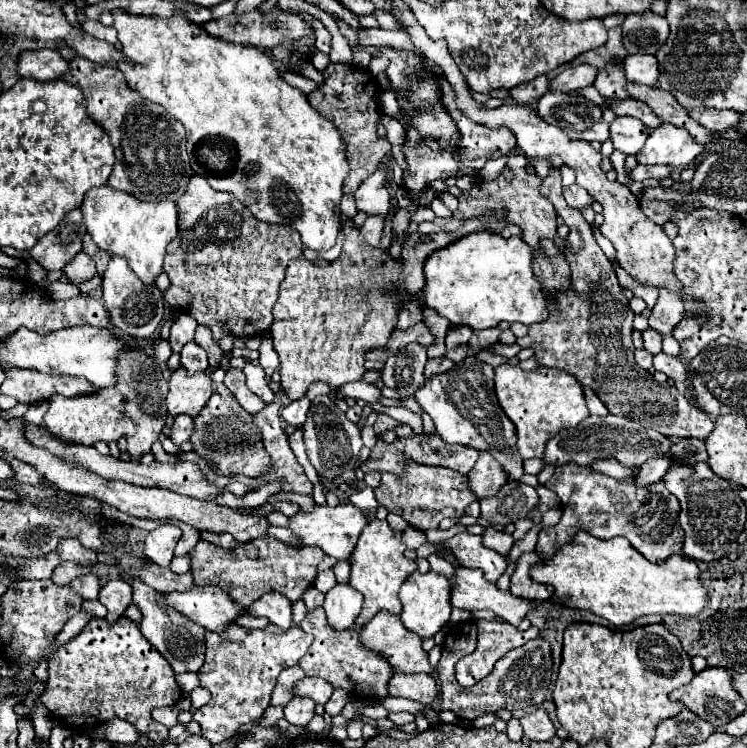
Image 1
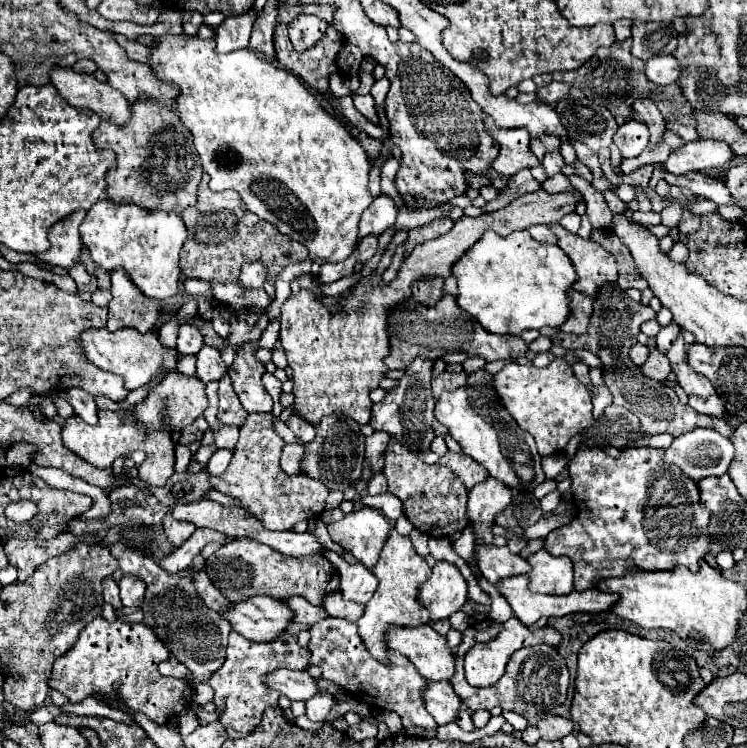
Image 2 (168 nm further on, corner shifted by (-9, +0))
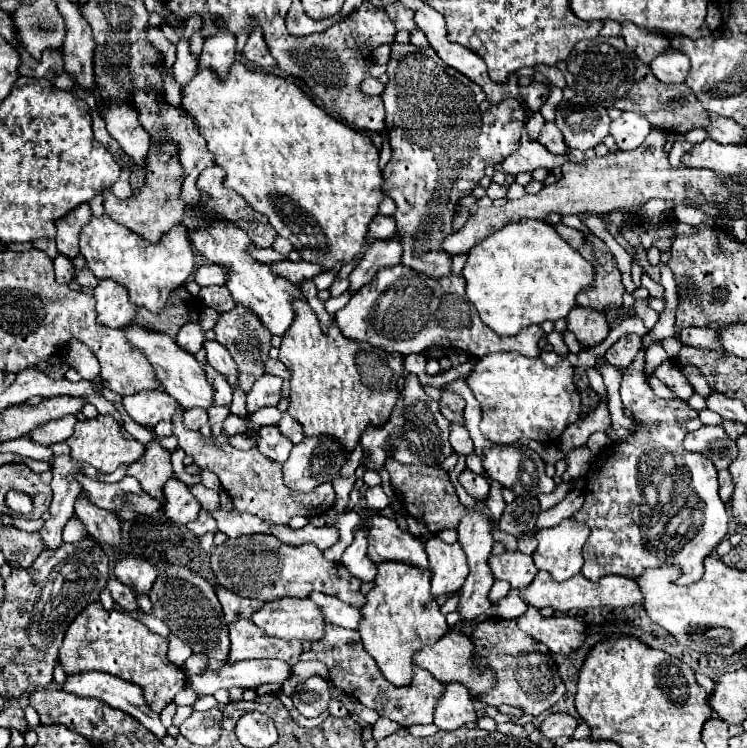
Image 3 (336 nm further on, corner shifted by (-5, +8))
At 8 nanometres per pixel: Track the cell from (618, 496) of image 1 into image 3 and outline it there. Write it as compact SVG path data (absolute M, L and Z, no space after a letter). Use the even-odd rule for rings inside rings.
M641 348L638 358L624 372L620 387L620 396L624 408L629 409L633 418L645 423L658 423L654 430L638 430L632 432L626 440L610 444L604 452L600 452L592 468L584 480L584 506L574 514L576 520L590 526L590 536L584 544L584 566L582 576L590 582L598 582L602 576L620 574L626 578L640 578L648 568L660 568L664 564L672 564L680 568L678 584L698 582L704 574L704 558L726 538L728 534L728 512L726 504L718 496L718 480L716 468L704 454L690 452L682 446L688 430L682 422L698 418L698 410L694 410L686 400L658 398L648 386L642 370L645 366L646 349Z

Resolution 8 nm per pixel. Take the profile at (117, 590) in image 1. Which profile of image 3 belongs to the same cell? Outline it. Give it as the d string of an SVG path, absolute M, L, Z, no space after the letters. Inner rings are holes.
M132 554L120 558L114 566L114 572L122 584L134 584L140 594L148 594L154 584L154 578L158 576L158 570L146 558Z

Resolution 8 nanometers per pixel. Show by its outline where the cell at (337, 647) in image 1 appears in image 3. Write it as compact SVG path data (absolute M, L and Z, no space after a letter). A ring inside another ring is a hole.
M334 624L326 626L326 636L312 644L310 652L306 652L308 658L302 660L322 660L332 676L332 682L348 696L354 696L362 706L378 712L384 718L390 718L394 722L398 722L404 728L410 728L414 724L432 724L434 718L434 706L438 702L438 698L442 698L442 690L444 684L440 680L436 680L430 672L422 670L422 668L414 668L414 678L410 686L398 688L390 682L386 682L376 666L376 662L370 658L370 654L366 654L362 640L358 638L356 630L348 630L348 628L340 628Z

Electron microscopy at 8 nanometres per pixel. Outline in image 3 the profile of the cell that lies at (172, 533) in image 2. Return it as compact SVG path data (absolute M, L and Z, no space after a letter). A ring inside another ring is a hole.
M170 478L164 484L164 496L166 496L164 512L176 524L188 524L198 516L200 502L190 494L188 486L178 478Z

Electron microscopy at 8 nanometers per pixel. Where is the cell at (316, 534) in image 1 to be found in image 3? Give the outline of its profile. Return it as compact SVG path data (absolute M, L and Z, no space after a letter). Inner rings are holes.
M368 516L368 556L372 562L404 562L430 572L424 544L398 528L396 520L384 516Z

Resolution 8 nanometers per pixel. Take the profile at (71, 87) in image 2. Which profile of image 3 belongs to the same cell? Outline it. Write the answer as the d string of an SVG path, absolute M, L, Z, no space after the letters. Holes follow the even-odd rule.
M114 104L110 108L108 106L104 108L102 118L106 122L108 134L122 146L126 156L132 158L132 162L136 166L140 166L140 168L146 166L146 154L150 148L150 134L140 124L136 110L132 106Z

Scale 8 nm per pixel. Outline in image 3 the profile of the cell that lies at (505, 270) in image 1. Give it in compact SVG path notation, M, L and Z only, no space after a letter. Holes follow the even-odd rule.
M522 220L520 224L508 224L496 230L478 246L468 252L468 264L462 272L466 278L466 294L476 306L480 320L500 336L516 336L522 328L530 324L542 324L544 320L566 318L576 306L576 294L586 292L594 286L594 266L578 254L554 226L546 222Z

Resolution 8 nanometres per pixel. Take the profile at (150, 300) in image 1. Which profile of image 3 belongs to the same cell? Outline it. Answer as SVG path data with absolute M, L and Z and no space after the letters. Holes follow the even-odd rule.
M102 280L94 288L94 300L96 300L98 324L102 326L124 328L136 316L136 306L130 302L126 288L112 280Z

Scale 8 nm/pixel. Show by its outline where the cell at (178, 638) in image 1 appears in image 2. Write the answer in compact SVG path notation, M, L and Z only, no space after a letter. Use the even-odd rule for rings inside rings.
M114 544L110 548L112 556L120 560L120 568L126 574L132 574L140 578L146 584L146 596L142 602L142 612L144 612L144 624L152 628L152 632L166 644L172 656L176 656L182 664L190 668L194 674L196 682L208 682L212 672L216 672L224 658L226 658L226 644L228 644L228 634L230 634L230 624L220 618L218 612L210 610L196 594L192 580L190 580L190 570L202 570L204 568L204 558L196 556L192 566L184 570L182 574L168 574L160 566L154 566L154 562L124 544Z

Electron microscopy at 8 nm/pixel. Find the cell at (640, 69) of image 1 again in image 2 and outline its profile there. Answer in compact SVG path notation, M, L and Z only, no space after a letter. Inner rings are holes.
M654 56L646 60L646 78L652 84L674 84L680 76L680 64L674 56Z

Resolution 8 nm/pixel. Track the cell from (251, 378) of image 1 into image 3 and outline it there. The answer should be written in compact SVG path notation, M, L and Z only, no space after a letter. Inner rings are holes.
M260 376L248 394L246 408L248 408L248 414L254 414L256 410L266 406L278 406L280 400L282 400L282 378Z

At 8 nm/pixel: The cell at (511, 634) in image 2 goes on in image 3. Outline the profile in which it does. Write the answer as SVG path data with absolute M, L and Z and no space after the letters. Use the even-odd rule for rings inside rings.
M528 608L528 612L518 618L518 628L526 630L532 638L546 644L552 654L572 654L586 640L586 620L572 616L550 616L544 618L538 608Z

